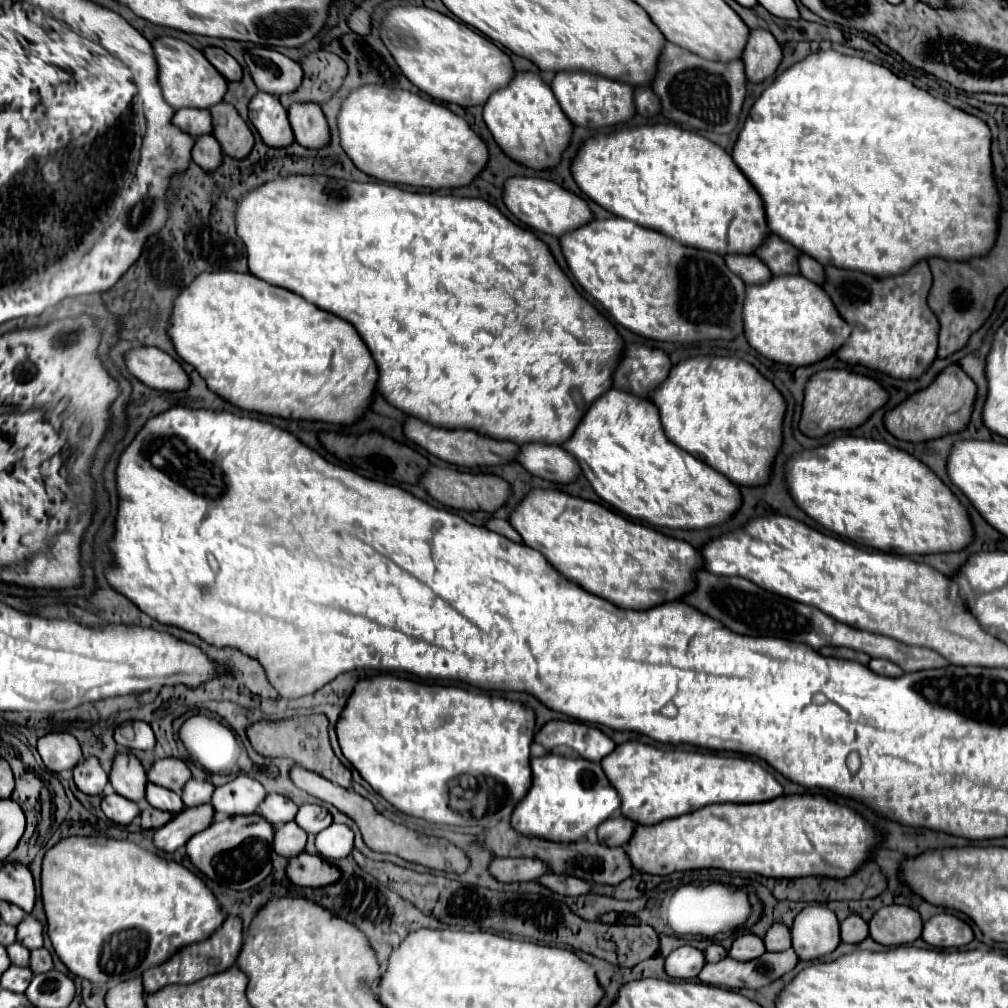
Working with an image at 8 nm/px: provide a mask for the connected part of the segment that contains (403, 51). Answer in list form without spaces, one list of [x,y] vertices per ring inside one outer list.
[[[415,5],[391,9],[383,21],[381,39],[403,75],[419,91],[443,103],[455,103],[461,107],[485,105],[487,99],[497,89],[505,87],[515,75],[509,55],[491,39],[433,9]]]

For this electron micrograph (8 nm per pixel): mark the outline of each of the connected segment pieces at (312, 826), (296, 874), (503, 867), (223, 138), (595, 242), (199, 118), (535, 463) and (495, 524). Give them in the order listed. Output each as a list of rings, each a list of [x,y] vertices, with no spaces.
[[[301,805],[295,823],[307,833],[321,833],[333,823],[331,813],[323,805]]]
[[[309,853],[293,857],[287,867],[287,875],[293,883],[305,887],[325,887],[341,879],[341,871],[337,865],[321,859],[319,855],[309,855]]]
[[[495,857],[489,863],[489,873],[499,883],[515,883],[515,881],[533,881],[541,877],[539,861],[523,861],[523,859],[501,859]]]
[[[219,103],[211,111],[213,113],[217,111],[227,119],[225,125],[215,125],[215,133],[213,133],[215,139],[223,147],[223,153],[233,159],[245,159],[251,153],[253,143],[255,143],[253,133],[249,131],[247,123],[239,117],[235,107],[229,103]]]
[[[623,217],[597,219],[581,229],[575,229],[561,237],[565,259],[579,281],[625,329],[655,341],[671,343],[695,343],[705,339],[737,339],[743,337],[743,301],[745,283],[737,277],[721,255],[685,247],[679,241],[641,227]]]
[[[179,109],[173,117],[173,123],[193,135],[193,137],[201,137],[201,135],[211,135],[213,133],[213,123],[211,123],[211,113],[209,111],[201,111],[201,109]]]
[[[527,443],[521,447],[517,461],[533,475],[553,481],[553,483],[573,483],[581,475],[581,467],[567,453],[559,449],[559,445],[541,445],[541,443]]]
[[[491,519],[491,521],[487,521],[487,529],[495,531],[495,533],[499,533],[499,535],[505,535],[505,537],[509,537],[509,539],[515,541],[515,543],[523,543],[523,537],[513,529],[513,525],[511,525],[509,521]]]

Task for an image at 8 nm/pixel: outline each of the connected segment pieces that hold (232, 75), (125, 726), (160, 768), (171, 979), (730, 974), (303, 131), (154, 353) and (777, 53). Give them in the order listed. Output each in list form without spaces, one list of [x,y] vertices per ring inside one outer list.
[[[207,47],[203,53],[205,53],[205,57],[211,61],[211,65],[213,65],[227,81],[241,81],[243,69],[241,69],[241,65],[239,65],[229,53],[225,53],[223,49],[217,49],[217,47]]]
[[[125,721],[115,729],[117,745],[131,749],[131,751],[147,751],[155,747],[155,735],[149,723],[145,721]]]
[[[167,757],[167,759],[157,759],[153,763],[153,767],[147,771],[147,779],[155,785],[181,793],[185,783],[191,779],[191,771],[181,759]]]
[[[227,917],[219,925],[219,929],[215,929],[215,933],[209,939],[199,941],[195,945],[185,945],[175,955],[171,955],[165,963],[149,967],[143,973],[145,991],[153,993],[153,991],[157,991],[165,985],[171,985],[171,983],[183,983],[185,985],[185,983],[195,983],[197,979],[203,979],[205,975],[221,973],[221,971],[235,965],[235,959],[237,959],[237,953],[239,953],[241,945],[243,945],[243,923],[241,923],[239,917]]]
[[[787,949],[783,953],[767,951],[763,953],[763,957],[747,963],[725,957],[719,963],[707,963],[699,973],[699,979],[707,985],[729,989],[761,989],[789,973],[797,965],[797,961],[799,959],[793,949]]]
[[[303,103],[289,107],[289,123],[295,133],[295,141],[305,149],[323,149],[331,143],[331,131],[319,105]]]
[[[137,347],[127,353],[129,371],[145,385],[159,391],[187,391],[191,385],[185,369],[157,347]]]
[[[753,29],[743,53],[745,73],[751,83],[763,83],[781,65],[783,53],[775,37],[763,29]]]

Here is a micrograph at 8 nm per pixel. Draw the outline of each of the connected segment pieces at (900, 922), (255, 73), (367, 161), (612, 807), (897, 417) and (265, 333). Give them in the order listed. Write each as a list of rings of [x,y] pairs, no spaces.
[[[889,905],[879,909],[869,921],[871,937],[881,945],[907,945],[921,937],[921,915],[905,905]]]
[[[253,47],[245,51],[245,63],[257,89],[263,93],[281,97],[297,91],[303,83],[303,67],[279,51]]]
[[[363,85],[355,89],[341,105],[339,111],[339,135],[345,153],[351,161],[367,175],[399,185],[411,187],[425,187],[425,189],[455,189],[469,185],[487,165],[489,151],[481,137],[469,127],[469,123],[455,113],[451,113],[445,105],[403,91],[403,89],[389,89],[381,85]]]
[[[547,753],[543,757],[531,757],[531,773],[531,787],[511,815],[511,827],[517,833],[531,837],[547,837],[547,841],[579,841],[587,831],[597,829],[619,809],[619,795],[607,781],[599,763],[581,757],[561,757]]]
[[[951,365],[927,389],[913,393],[905,403],[889,411],[885,415],[885,427],[897,439],[911,443],[927,443],[945,437],[947,433],[963,431],[969,425],[975,399],[977,399],[977,385],[973,383],[973,379],[959,365]]]
[[[217,271],[197,277],[175,299],[169,335],[177,353],[201,373],[207,387],[245,411],[281,419],[353,425],[371,409],[377,393],[375,359],[351,323],[255,275]]]

